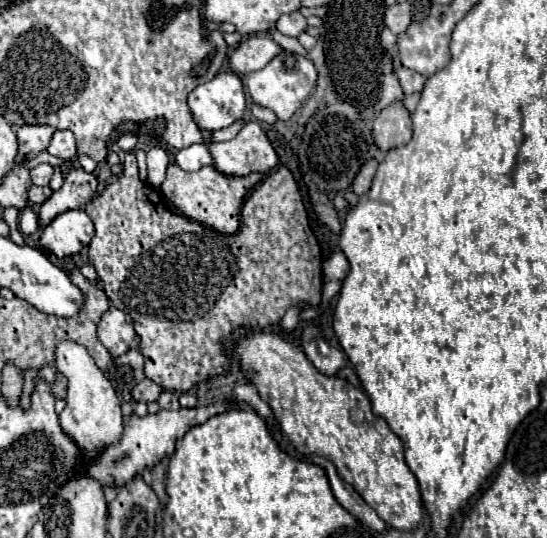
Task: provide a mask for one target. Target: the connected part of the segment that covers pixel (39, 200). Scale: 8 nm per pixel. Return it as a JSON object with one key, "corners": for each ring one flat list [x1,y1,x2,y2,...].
{"corners":[[31,186,31,190,29,190,29,202,37,204,37,206,41,206,49,196,51,196,51,188,49,186,45,186,45,188]]}

